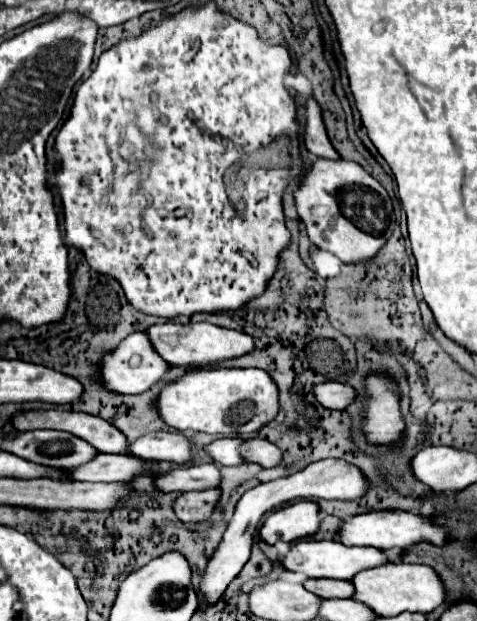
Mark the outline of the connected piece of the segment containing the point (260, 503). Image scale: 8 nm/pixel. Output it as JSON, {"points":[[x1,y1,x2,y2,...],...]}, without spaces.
{"points":[[322,459,322,461,310,463,306,469,298,471,298,473,294,473,294,475,290,475,290,477,282,477,282,479,276,479,276,481,268,481,268,483,262,483,262,485,258,485,258,487,246,491,246,493,242,495,242,499,238,501,238,505,236,505,234,517,232,517,232,521,228,523,228,529,226,529,226,533,224,533,222,543,220,543,218,549,214,551,214,555,212,555,212,559,210,559,210,563,208,563,206,571,204,571,204,575,202,575,202,583,200,583,202,599,200,599,200,603,202,603,202,605,212,605,212,603,216,603,216,601,222,597,222,593,226,591,228,583,242,571,244,563,246,563,248,557,250,557,254,533,256,533,258,527,260,527,260,519,262,519,268,511,272,511,272,509,276,509,276,507,280,507,280,505,284,505,284,503,288,503,288,501,296,501,296,499,312,499,312,497,314,497,314,499,354,501,354,499,364,497,370,489,372,489,372,481,370,481,356,465,352,465,352,463,344,461,344,459]]}

